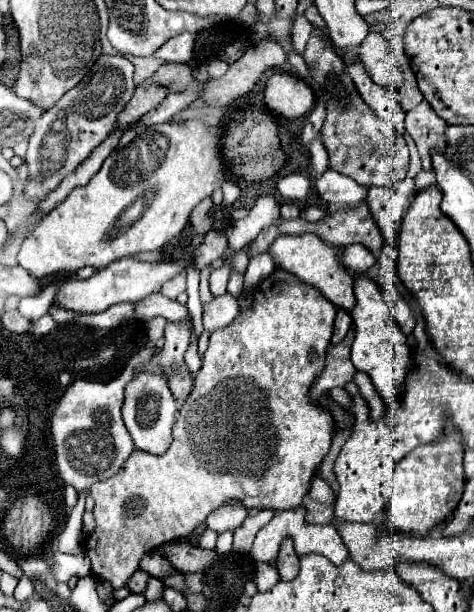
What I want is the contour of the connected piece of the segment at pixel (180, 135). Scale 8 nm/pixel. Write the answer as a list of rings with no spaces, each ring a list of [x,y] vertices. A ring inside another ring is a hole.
[[[183,121],[183,123],[163,123],[153,127],[137,127],[135,131],[127,131],[119,145],[109,153],[103,161],[99,173],[85,185],[75,187],[73,193],[51,213],[47,213],[29,237],[23,241],[19,251],[19,265],[27,269],[31,275],[43,277],[57,277],[57,275],[71,275],[83,267],[93,267],[95,271],[105,269],[109,263],[131,257],[145,251],[159,251],[163,249],[173,237],[177,237],[183,227],[187,213],[209,195],[217,183],[225,181],[225,165],[219,155],[219,133],[223,129],[207,127],[201,121]],[[137,199],[145,199],[145,209],[141,217],[129,225],[125,231],[117,231],[117,219],[123,215],[127,207],[131,207]]]

